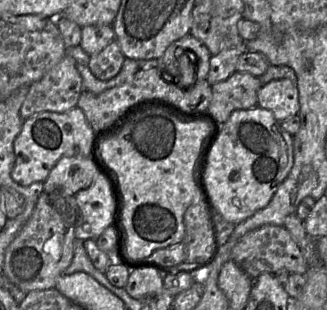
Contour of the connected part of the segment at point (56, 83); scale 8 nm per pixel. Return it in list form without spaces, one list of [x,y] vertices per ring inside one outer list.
[[[65,55],[39,81],[29,86],[20,108],[20,116],[26,120],[44,111],[67,112],[77,106],[82,91],[82,78],[77,70],[77,62]]]

